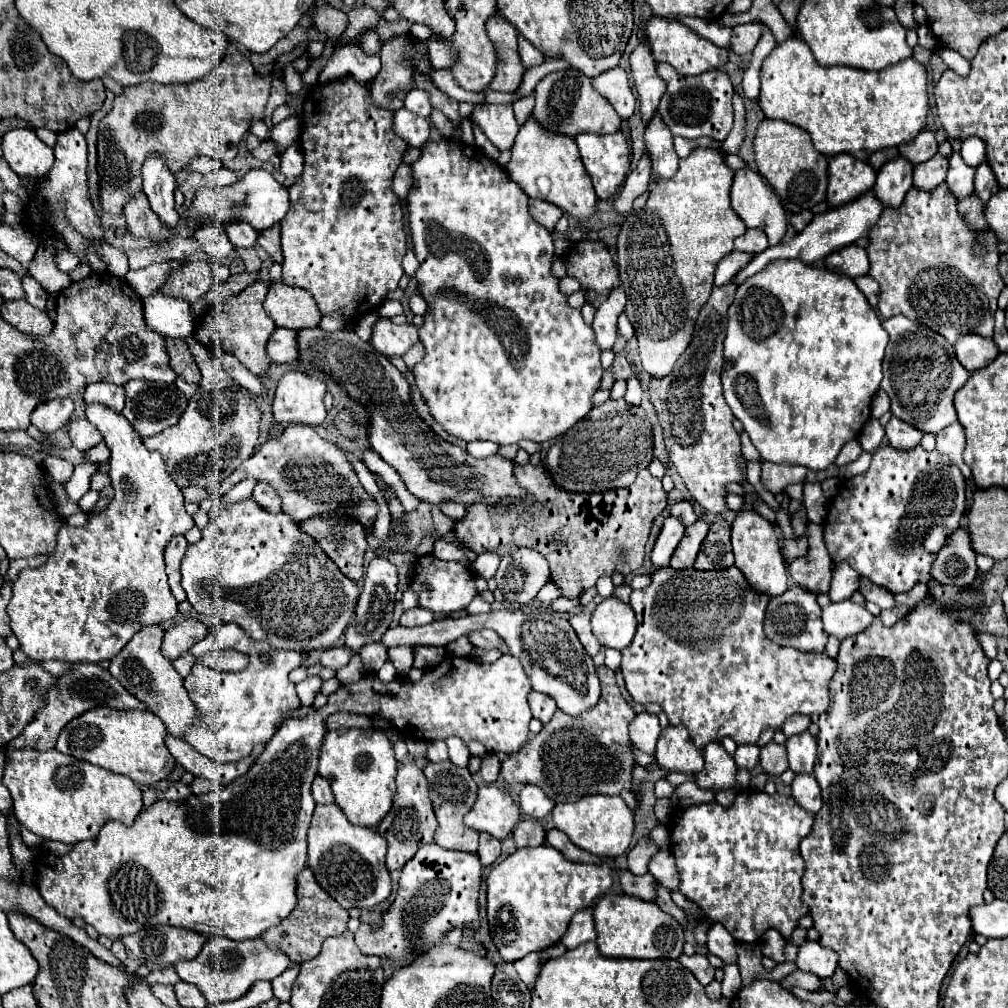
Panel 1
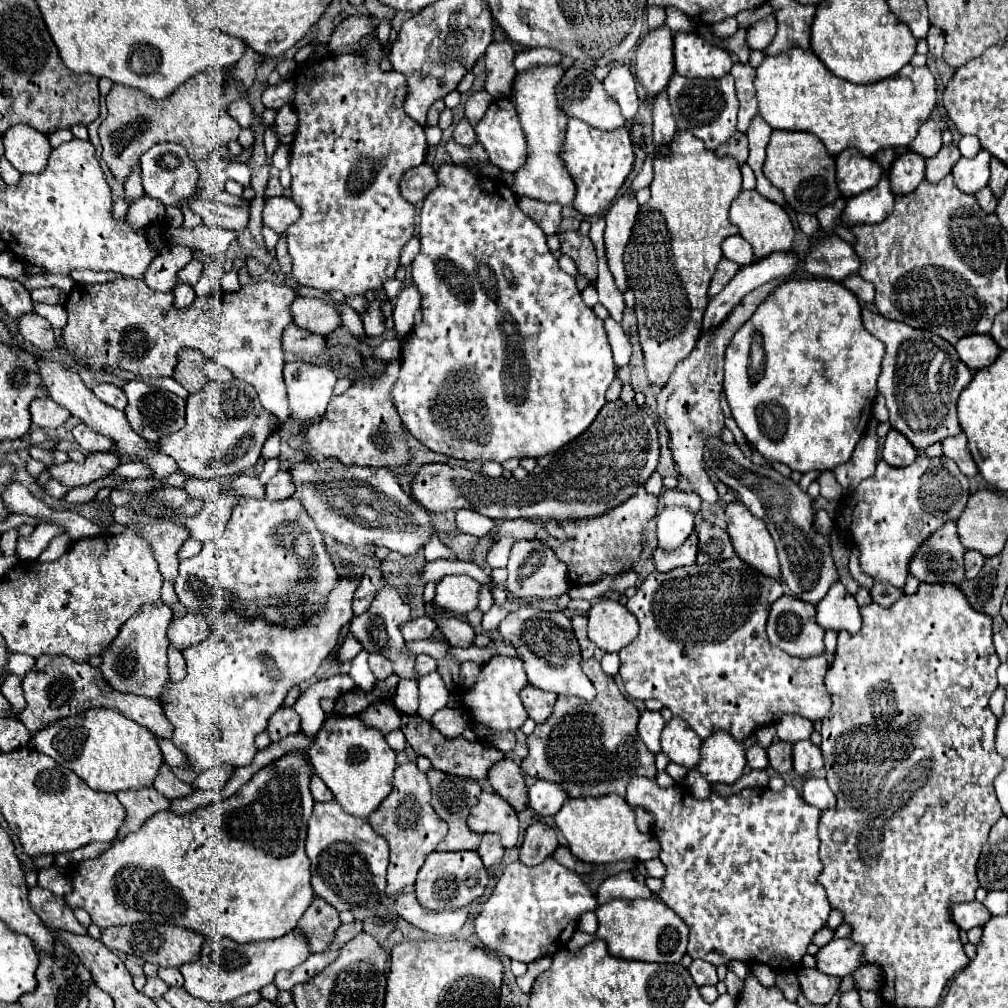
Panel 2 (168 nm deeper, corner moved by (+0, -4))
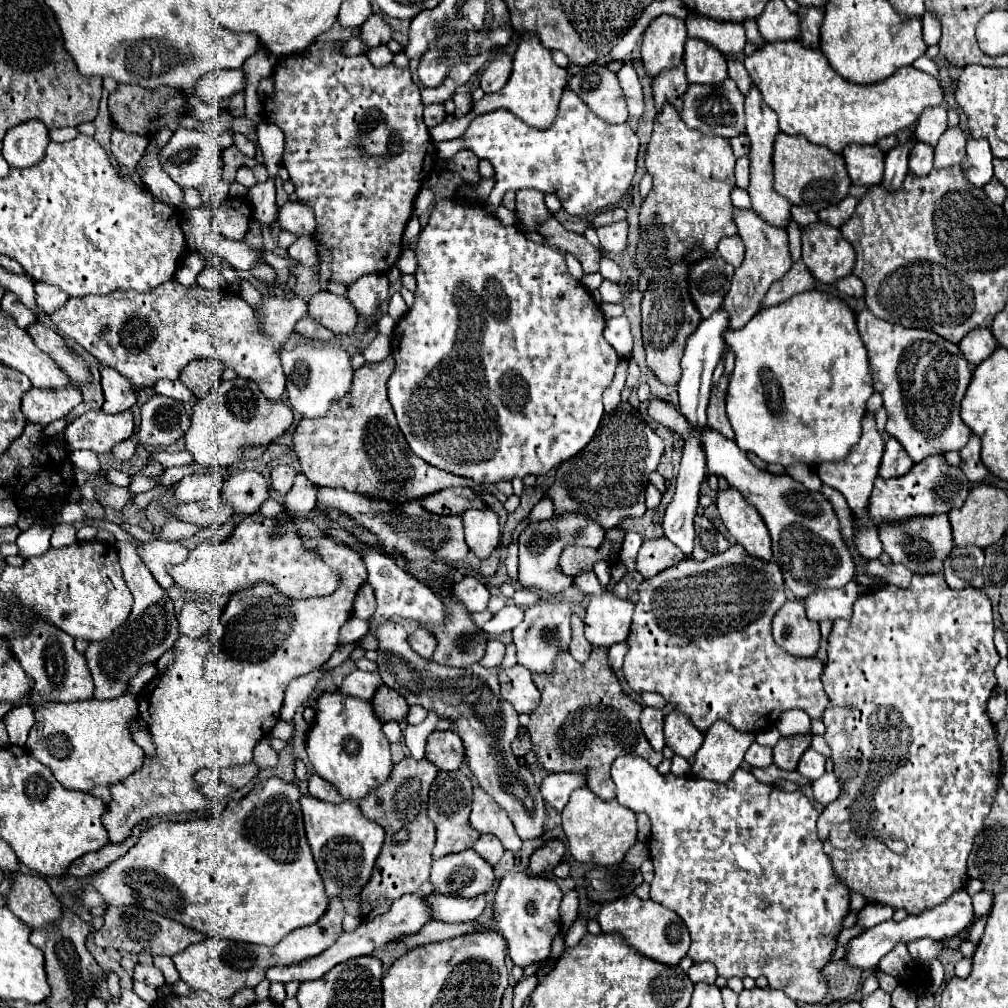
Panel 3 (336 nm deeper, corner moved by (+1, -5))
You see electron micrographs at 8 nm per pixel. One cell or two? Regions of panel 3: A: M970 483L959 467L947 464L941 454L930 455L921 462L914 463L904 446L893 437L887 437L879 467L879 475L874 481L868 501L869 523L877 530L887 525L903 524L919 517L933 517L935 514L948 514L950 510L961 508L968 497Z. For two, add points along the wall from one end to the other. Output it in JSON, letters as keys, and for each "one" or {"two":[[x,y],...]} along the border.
{"A":{"two":[[915,463],[908,471],[897,477],[885,478],[879,476]]}}

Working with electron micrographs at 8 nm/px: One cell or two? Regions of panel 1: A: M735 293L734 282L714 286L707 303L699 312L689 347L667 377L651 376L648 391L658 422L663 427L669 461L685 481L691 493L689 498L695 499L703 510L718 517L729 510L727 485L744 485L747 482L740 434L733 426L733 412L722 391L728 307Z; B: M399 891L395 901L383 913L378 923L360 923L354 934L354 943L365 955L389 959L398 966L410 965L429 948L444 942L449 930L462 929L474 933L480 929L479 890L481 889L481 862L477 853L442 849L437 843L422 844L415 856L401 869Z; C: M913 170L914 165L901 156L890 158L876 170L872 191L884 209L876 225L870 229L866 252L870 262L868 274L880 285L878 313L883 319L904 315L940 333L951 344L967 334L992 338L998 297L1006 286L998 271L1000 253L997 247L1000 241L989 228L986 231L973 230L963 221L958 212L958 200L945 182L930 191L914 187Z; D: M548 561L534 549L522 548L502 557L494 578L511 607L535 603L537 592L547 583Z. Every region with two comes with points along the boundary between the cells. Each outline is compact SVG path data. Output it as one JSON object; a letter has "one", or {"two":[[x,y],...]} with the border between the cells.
{"A":"one","B":"one","C":{"two":[[913,187],[904,194],[901,203],[896,208],[884,208]]},"D":"one"}

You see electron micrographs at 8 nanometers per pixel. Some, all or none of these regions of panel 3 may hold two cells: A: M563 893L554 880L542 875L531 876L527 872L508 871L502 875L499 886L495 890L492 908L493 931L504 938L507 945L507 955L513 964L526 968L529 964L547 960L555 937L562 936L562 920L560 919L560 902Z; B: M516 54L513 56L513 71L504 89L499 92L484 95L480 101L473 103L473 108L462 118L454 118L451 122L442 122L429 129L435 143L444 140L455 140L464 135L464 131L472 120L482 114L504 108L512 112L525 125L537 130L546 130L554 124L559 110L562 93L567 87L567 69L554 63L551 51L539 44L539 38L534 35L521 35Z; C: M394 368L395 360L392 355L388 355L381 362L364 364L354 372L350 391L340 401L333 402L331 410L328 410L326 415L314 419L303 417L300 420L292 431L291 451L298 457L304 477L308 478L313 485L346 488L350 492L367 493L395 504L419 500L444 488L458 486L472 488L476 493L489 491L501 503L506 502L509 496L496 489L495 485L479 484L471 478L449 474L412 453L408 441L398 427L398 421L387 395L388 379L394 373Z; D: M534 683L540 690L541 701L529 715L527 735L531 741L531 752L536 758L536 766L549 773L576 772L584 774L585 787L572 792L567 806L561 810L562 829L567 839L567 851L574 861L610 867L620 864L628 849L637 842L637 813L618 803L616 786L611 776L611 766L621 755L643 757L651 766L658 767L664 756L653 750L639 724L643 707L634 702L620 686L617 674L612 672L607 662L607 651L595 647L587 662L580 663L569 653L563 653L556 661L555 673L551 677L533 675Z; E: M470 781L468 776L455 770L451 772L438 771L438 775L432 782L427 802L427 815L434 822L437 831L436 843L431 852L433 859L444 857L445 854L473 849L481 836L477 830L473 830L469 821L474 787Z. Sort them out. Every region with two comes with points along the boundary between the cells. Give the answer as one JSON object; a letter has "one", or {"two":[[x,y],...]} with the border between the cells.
{"A":"one","B":"one","C":"one","D":{"two":[[584,787],[587,787],[602,799],[614,799]]},"E":"one"}

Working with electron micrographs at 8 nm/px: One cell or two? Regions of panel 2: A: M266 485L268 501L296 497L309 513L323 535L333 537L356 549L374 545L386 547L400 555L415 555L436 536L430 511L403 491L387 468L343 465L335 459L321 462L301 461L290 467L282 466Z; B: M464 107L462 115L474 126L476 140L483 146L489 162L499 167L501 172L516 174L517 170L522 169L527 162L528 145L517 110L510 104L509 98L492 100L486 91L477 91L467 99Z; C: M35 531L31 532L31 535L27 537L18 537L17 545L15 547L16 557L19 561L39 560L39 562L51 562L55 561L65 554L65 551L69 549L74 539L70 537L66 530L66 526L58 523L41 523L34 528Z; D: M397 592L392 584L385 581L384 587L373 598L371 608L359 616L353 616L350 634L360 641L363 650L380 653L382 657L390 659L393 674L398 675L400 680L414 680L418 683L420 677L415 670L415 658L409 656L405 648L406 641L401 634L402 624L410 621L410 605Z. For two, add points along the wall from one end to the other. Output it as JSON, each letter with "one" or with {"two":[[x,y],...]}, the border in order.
{"A":{"two":[[289,467],[289,476],[293,480],[294,486],[293,495]]},"B":{"two":[[492,100],[476,123],[476,126]]},"C":{"two":[[64,533],[58,534],[40,553],[38,559]]},"D":"one"}

